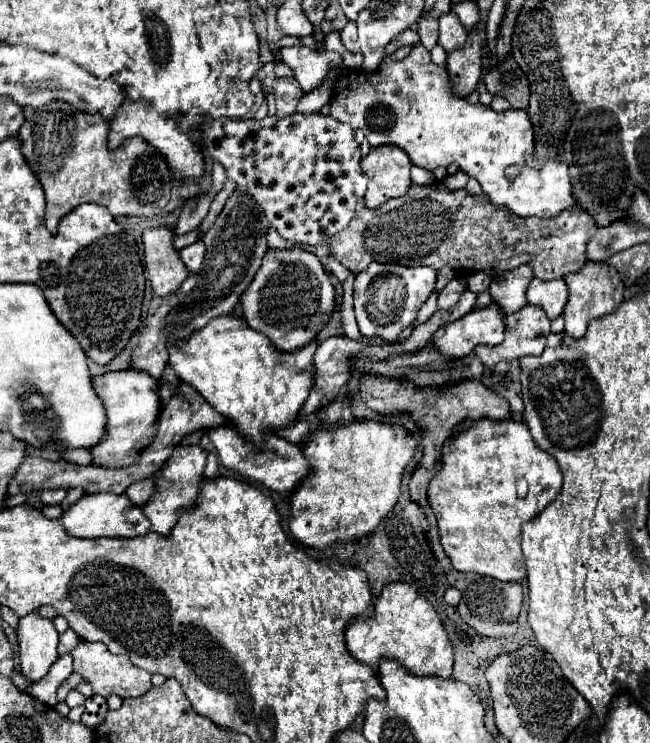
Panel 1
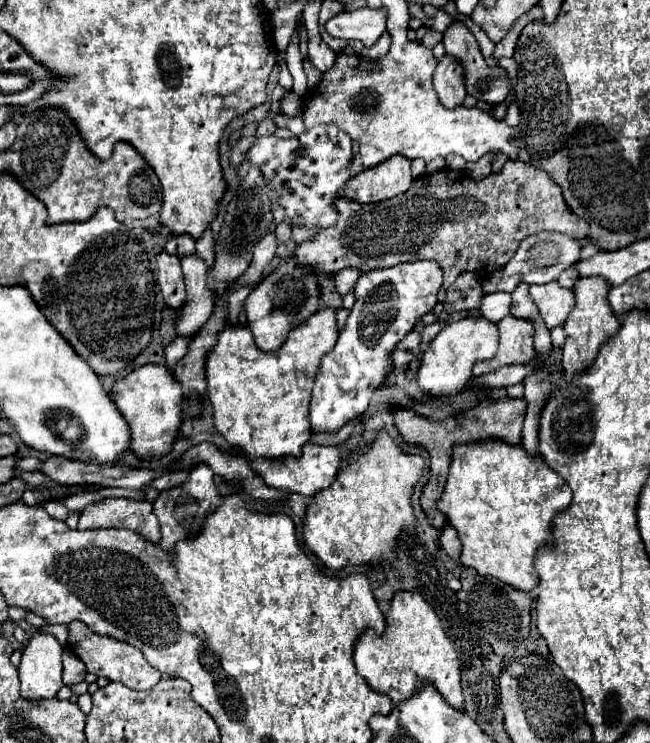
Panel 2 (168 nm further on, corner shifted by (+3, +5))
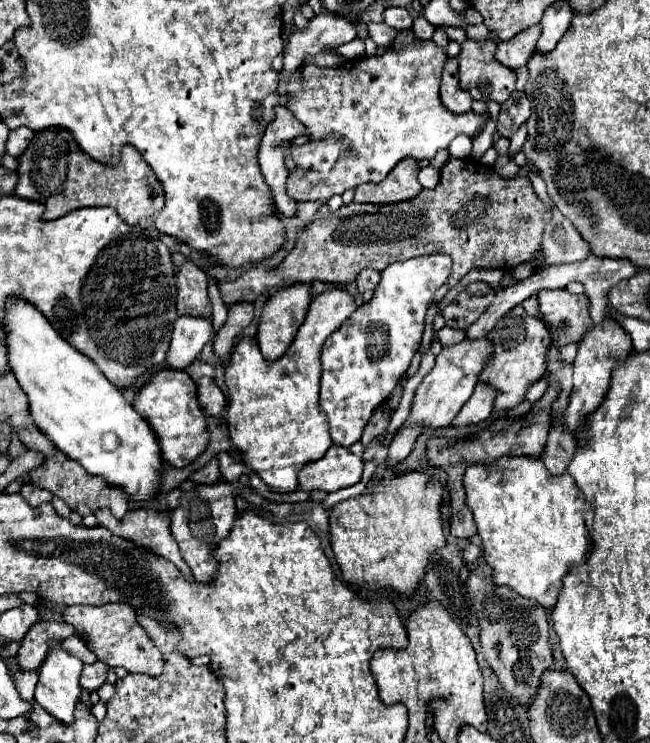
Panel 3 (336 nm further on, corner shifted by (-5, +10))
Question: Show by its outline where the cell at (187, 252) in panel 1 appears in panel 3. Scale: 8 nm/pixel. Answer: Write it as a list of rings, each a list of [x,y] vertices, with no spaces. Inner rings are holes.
[[[179,317],[173,329],[171,347],[167,353],[167,367],[181,371],[201,353],[205,343],[213,337],[211,321],[205,317]]]

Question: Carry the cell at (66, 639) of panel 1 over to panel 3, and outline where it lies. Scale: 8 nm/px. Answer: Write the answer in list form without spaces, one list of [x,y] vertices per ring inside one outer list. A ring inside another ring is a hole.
[[[39,621],[29,629],[17,655],[17,665],[23,671],[35,671],[43,663],[50,642],[53,640],[63,641],[69,635],[73,635],[75,629],[67,623],[57,621]]]

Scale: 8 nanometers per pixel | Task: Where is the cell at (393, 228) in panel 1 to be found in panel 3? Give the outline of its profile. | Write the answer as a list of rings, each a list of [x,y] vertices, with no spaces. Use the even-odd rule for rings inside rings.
[[[451,157],[441,169],[441,183],[435,189],[423,189],[415,199],[395,203],[395,205],[369,205],[369,203],[351,203],[343,205],[337,213],[323,217],[307,225],[297,239],[295,249],[285,257],[283,263],[275,267],[253,267],[239,275],[233,281],[217,281],[223,303],[227,307],[247,301],[253,303],[263,291],[271,287],[285,287],[295,283],[309,281],[325,281],[325,283],[353,283],[363,269],[385,269],[395,261],[405,261],[411,257],[431,255],[431,253],[447,253],[453,259],[453,271],[449,277],[449,287],[455,287],[471,269],[511,269],[519,263],[527,263],[535,257],[541,245],[543,227],[551,221],[551,211],[539,201],[535,195],[531,181],[527,179],[527,171],[523,169],[515,179],[499,177],[491,167],[475,161],[475,159],[455,159]]]

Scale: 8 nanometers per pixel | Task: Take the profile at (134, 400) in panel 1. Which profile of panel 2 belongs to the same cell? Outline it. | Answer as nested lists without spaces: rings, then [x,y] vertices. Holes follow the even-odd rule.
[[[145,364],[141,368],[135,368],[133,372],[129,372],[115,383],[111,398],[129,424],[129,432],[131,432],[129,450],[135,456],[139,456],[141,460],[151,460],[169,452],[181,424],[183,394],[179,382],[173,378],[167,366]]]

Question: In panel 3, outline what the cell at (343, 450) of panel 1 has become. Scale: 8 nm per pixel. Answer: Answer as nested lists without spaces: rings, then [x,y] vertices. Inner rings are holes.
[[[411,471],[391,479],[373,479],[367,493],[335,505],[329,527],[343,579],[351,585],[369,585],[371,591],[391,589],[411,597],[423,579],[431,555],[447,545],[441,519],[443,493],[445,489],[437,479]]]

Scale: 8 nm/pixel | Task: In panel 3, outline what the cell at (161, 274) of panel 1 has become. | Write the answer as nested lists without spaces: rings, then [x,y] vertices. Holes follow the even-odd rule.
[[[183,265],[177,275],[177,313],[211,319],[213,309],[207,295],[207,285],[209,279],[197,265]]]

